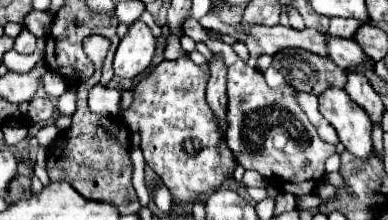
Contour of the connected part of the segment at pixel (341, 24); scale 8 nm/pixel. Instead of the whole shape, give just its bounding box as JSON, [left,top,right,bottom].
[329,17,363,37]

